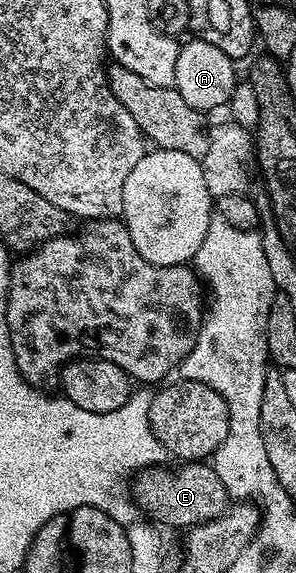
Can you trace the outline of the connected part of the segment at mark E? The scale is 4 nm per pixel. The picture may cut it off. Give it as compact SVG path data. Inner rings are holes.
M186 461L175 471L169 471L166 465L155 465L138 472L132 483L132 499L155 519L150 518L155 524L167 523L181 529L220 517L231 502L230 494L224 489L224 481L220 481L213 466L206 461Z

